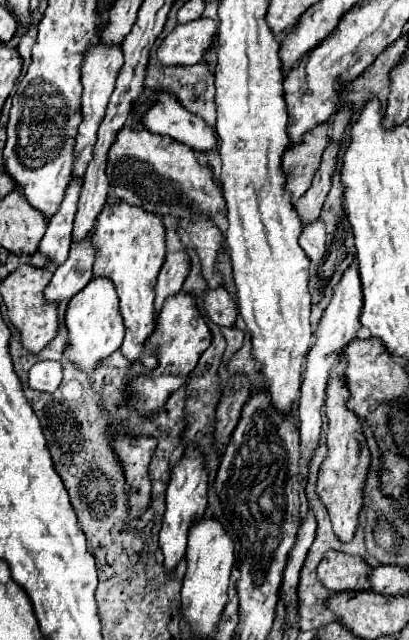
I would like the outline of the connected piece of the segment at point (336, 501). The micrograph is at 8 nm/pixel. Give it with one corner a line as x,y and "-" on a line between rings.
343,362
331,372
331,380
327,384
327,418
329,418
329,428
325,432
325,442
327,442
327,456
319,468
317,474
317,484
315,492
323,506
327,508
327,514
333,524
333,532
341,542
349,542
353,538
353,532
357,528
357,516
361,508
361,488
363,480
367,474
369,466
369,448
361,430
361,424
357,416
347,410
343,404
347,400
347,388
343,380

